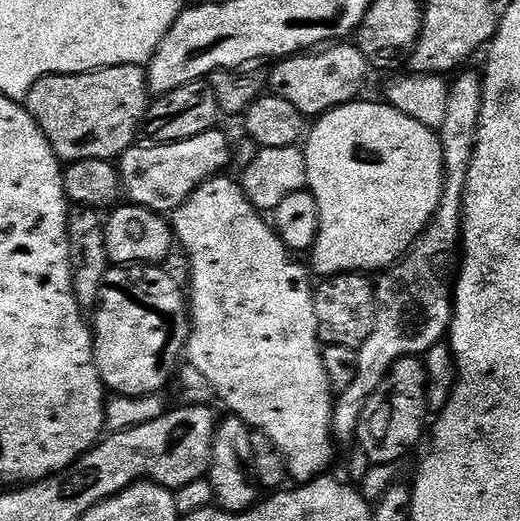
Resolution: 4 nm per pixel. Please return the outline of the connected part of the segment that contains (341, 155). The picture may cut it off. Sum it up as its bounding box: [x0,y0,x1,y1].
[302,100,444,278]

